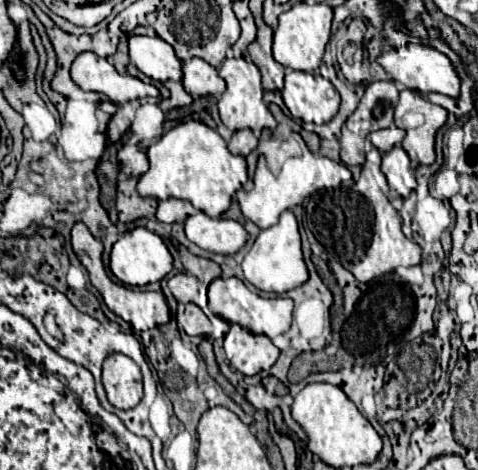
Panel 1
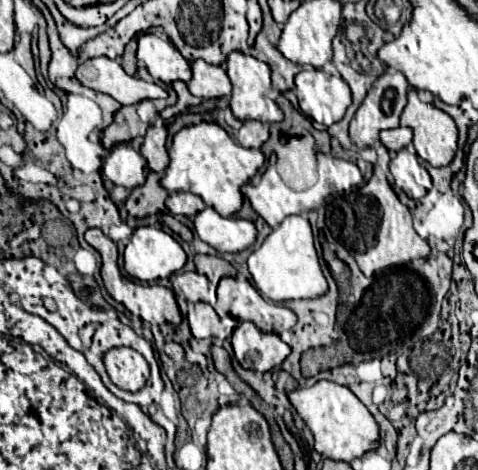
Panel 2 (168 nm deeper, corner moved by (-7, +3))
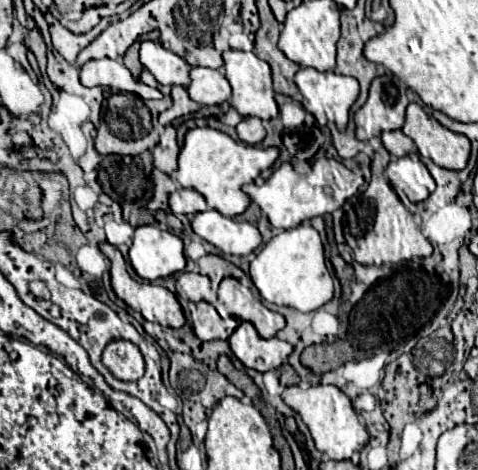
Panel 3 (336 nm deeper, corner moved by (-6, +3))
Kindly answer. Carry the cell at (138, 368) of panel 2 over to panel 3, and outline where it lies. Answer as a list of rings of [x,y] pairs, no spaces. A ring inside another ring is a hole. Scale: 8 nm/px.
[[[125,339],[111,341],[105,347],[103,365],[121,381],[137,381],[145,373],[145,363],[139,347]]]

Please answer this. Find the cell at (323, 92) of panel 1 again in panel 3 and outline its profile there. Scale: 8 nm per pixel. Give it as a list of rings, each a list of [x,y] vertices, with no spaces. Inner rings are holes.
[[[299,69],[295,75],[295,85],[299,87],[301,95],[303,95],[303,107],[315,117],[316,120],[322,120],[322,114],[328,122],[333,122],[337,125],[337,129],[343,133],[347,129],[349,123],[349,109],[351,105],[357,101],[359,97],[359,83],[355,77],[345,77],[333,71],[317,71],[317,69]]]

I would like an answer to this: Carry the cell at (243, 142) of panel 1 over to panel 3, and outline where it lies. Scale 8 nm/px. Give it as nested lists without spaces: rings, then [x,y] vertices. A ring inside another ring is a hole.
[[[245,117],[235,129],[237,129],[239,139],[249,143],[249,145],[257,145],[265,137],[265,129],[257,117]]]

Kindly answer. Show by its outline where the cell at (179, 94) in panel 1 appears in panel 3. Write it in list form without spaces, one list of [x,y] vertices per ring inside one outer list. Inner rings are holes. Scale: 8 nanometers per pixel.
[[[173,87],[171,89],[171,99],[173,99],[173,105],[159,115],[161,125],[169,125],[173,119],[195,113],[199,109],[199,105],[195,101],[191,101],[191,97],[187,95],[185,87]]]

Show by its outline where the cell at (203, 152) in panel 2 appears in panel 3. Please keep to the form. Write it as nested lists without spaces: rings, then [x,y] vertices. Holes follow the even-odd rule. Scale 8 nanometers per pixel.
[[[195,127],[187,131],[185,145],[179,153],[179,169],[173,173],[183,187],[191,187],[199,191],[211,209],[217,209],[225,217],[241,215],[251,199],[241,191],[245,183],[251,183],[253,177],[259,177],[263,169],[269,169],[279,157],[277,147],[253,147],[245,143],[233,141],[227,133],[211,129],[211,127]]]

